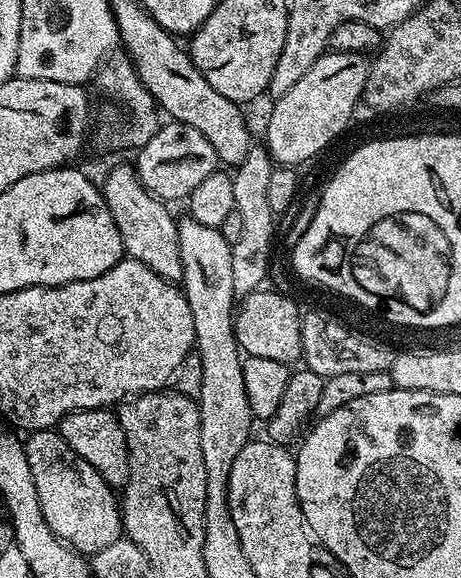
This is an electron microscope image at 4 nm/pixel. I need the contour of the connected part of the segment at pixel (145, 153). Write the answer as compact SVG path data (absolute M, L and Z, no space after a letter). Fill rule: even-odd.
M168 121L160 125L158 132L149 140L149 144L138 147L136 156L133 159L135 174L141 180L141 184L148 190L154 198L162 198L168 204L174 204L175 201L185 200L205 180L205 176L216 173L220 165L221 156L197 132L197 128L189 128L189 124L184 122Z

